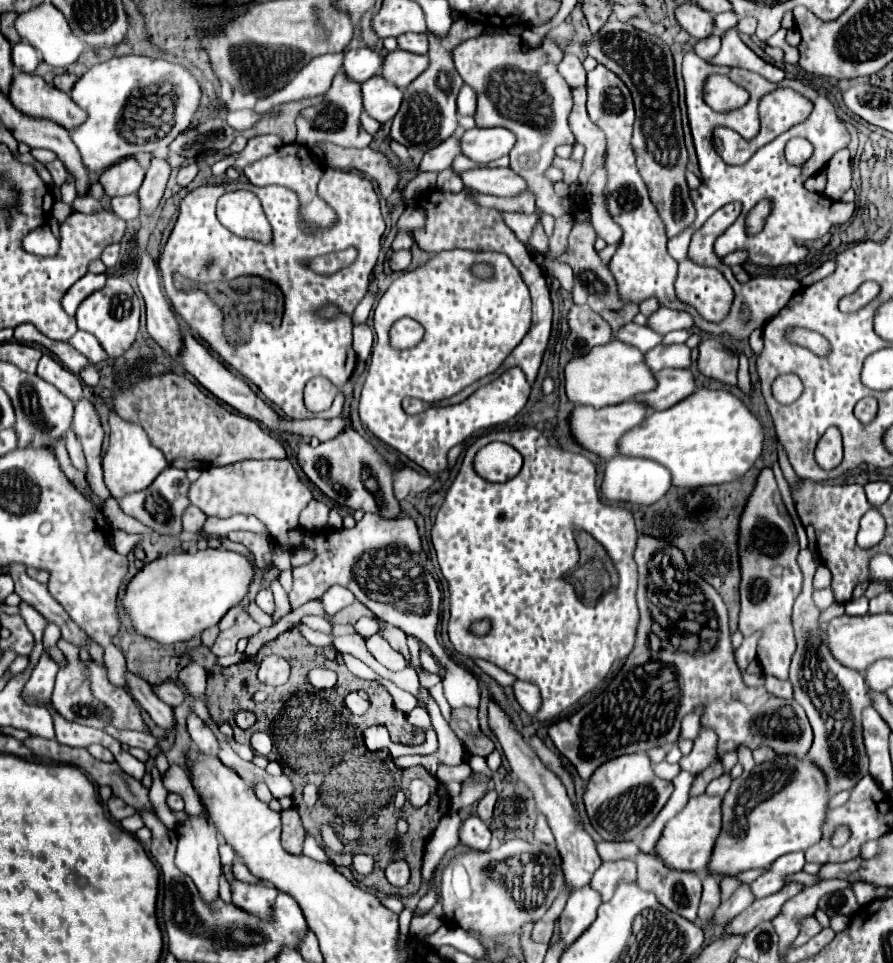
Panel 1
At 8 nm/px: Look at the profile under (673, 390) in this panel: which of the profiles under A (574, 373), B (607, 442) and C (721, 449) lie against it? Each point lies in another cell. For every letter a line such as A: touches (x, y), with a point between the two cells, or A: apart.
A: touches (648, 391)
B: touches (643, 403)
C: touches (676, 403)

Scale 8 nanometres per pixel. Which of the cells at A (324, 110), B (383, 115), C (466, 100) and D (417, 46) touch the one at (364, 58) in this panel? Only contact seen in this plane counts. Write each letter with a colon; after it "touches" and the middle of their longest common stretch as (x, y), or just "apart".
A: touches (349, 78)
B: touches (370, 78)
C: apart
D: apart

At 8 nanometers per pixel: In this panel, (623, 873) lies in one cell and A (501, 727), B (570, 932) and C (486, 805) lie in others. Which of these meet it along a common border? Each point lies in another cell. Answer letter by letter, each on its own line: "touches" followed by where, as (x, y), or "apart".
A: touches (595, 872)
B: touches (597, 890)
C: apart

